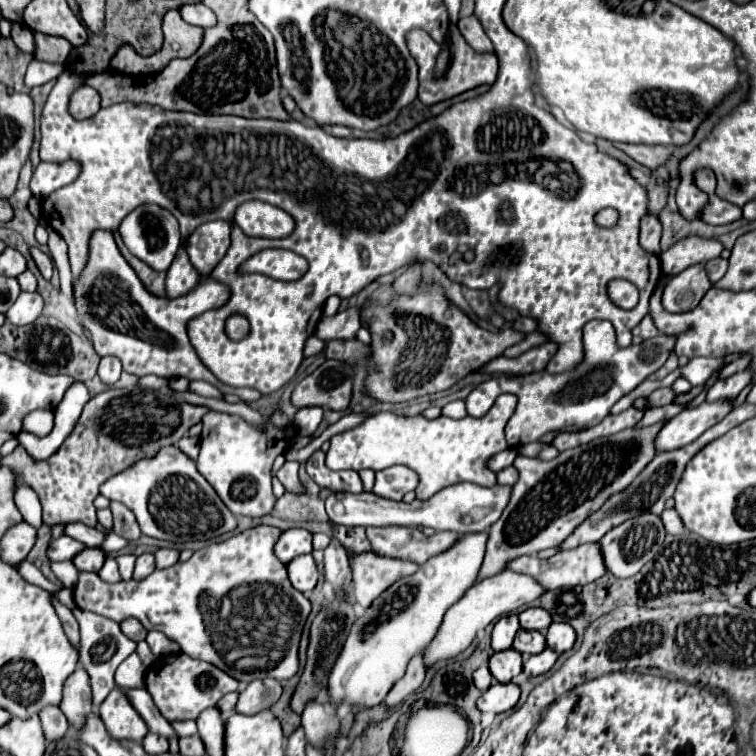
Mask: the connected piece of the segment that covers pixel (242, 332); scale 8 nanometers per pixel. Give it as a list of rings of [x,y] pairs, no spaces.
[[[235,315],[233,319],[229,319],[229,323],[227,323],[227,335],[231,337],[231,339],[243,339],[245,335],[247,335],[247,323],[245,323],[245,319],[239,319],[241,315]]]

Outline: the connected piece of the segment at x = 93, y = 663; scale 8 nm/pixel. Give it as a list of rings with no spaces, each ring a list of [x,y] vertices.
[[[73,609],[73,615],[79,623],[79,631],[81,631],[81,643],[79,643],[79,663],[83,665],[83,669],[89,673],[91,677],[91,689],[93,689],[93,711],[97,711],[97,707],[101,705],[101,701],[113,691],[115,687],[115,671],[117,667],[135,651],[137,643],[131,641],[129,637],[121,635],[121,629],[115,621],[93,615],[93,613],[85,613],[81,609]]]

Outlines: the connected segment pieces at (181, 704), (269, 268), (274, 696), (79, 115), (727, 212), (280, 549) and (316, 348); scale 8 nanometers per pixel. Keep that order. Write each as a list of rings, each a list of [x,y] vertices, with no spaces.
[[[185,653],[167,655],[165,659],[157,659],[149,667],[145,683],[147,683],[147,691],[151,693],[153,701],[157,703],[157,709],[169,721],[197,719],[197,715],[203,709],[215,707],[215,703],[223,695],[239,689],[239,681],[237,679],[233,679],[231,675],[221,671],[219,667],[215,667],[211,663],[205,663],[205,661],[197,661],[197,659],[193,659],[193,657],[185,655]]]
[[[265,249],[245,261],[243,271],[267,273],[279,281],[297,281],[307,273],[309,265],[303,257],[285,249]]]
[[[271,677],[255,679],[247,683],[247,687],[239,693],[235,711],[253,715],[263,709],[269,709],[279,697],[281,697],[281,683],[277,679],[271,679]]]
[[[79,87],[71,93],[69,113],[75,119],[87,119],[99,111],[99,95],[91,87]]]
[[[711,195],[709,203],[701,209],[699,219],[709,225],[725,225],[725,223],[731,223],[739,217],[741,217],[741,211],[737,205],[725,201],[725,199],[719,199],[717,195]]]
[[[299,527],[285,529],[279,535],[273,551],[275,551],[275,555],[277,555],[277,559],[281,563],[289,563],[293,557],[311,553],[313,551],[313,547],[311,547],[311,533],[307,529],[299,529]]]
[[[309,335],[307,341],[305,341],[305,357],[311,357],[311,355],[317,355],[317,353],[323,353],[325,351],[325,341],[321,341],[317,335]]]

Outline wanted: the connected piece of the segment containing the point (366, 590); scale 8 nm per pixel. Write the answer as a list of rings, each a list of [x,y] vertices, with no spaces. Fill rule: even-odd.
[[[375,553],[353,555],[351,571],[355,581],[355,601],[361,605],[361,609],[367,609],[385,589],[389,589],[395,581],[413,575],[417,569],[417,563],[379,557]]]

